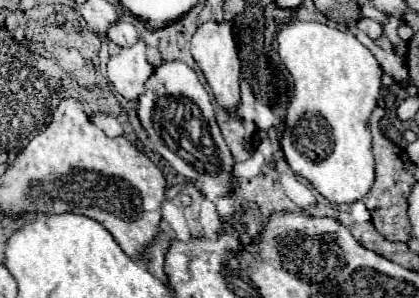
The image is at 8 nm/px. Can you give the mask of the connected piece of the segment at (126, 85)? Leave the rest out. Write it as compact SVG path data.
M137 39L131 47L121 47L119 53L111 55L107 63L107 73L115 89L129 101L137 101L145 91L145 81L153 73L153 65L145 59L145 43Z

